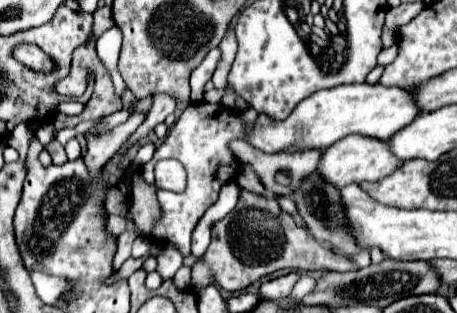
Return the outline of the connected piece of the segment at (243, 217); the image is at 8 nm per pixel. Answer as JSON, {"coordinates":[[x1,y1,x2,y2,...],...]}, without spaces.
{"coordinates":[[242,190,236,208,214,222,212,242,204,258,192,266,192,288,200,290,208,284,218,284,228,292,242,290,258,280,258,272,274,272,282,268,306,268,306,270,360,270,350,258,332,252,306,234,302,226,296,226,292,216,284,212,272,196,258,196]]}

